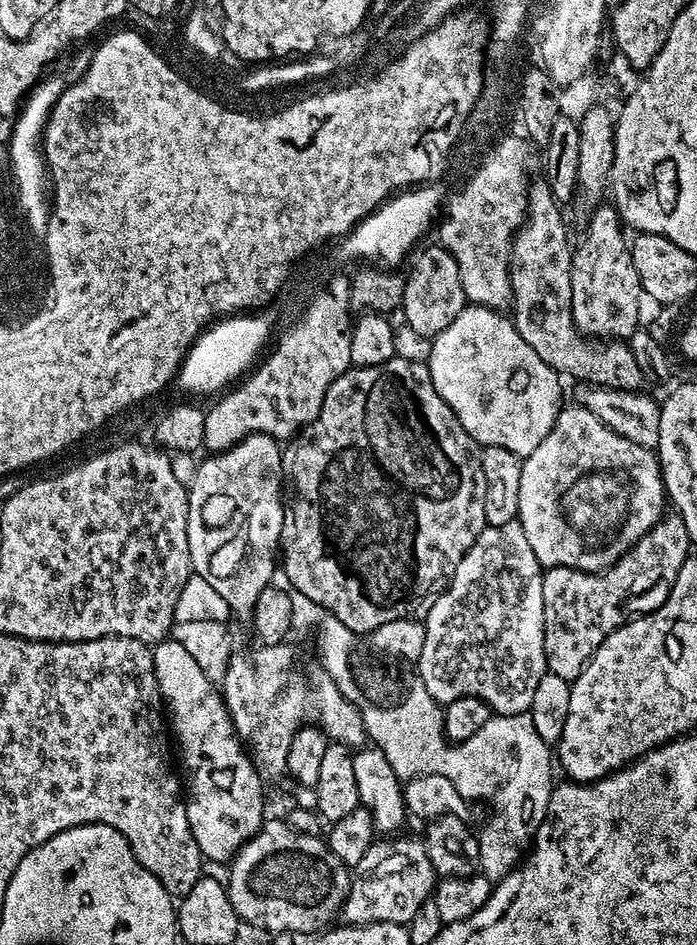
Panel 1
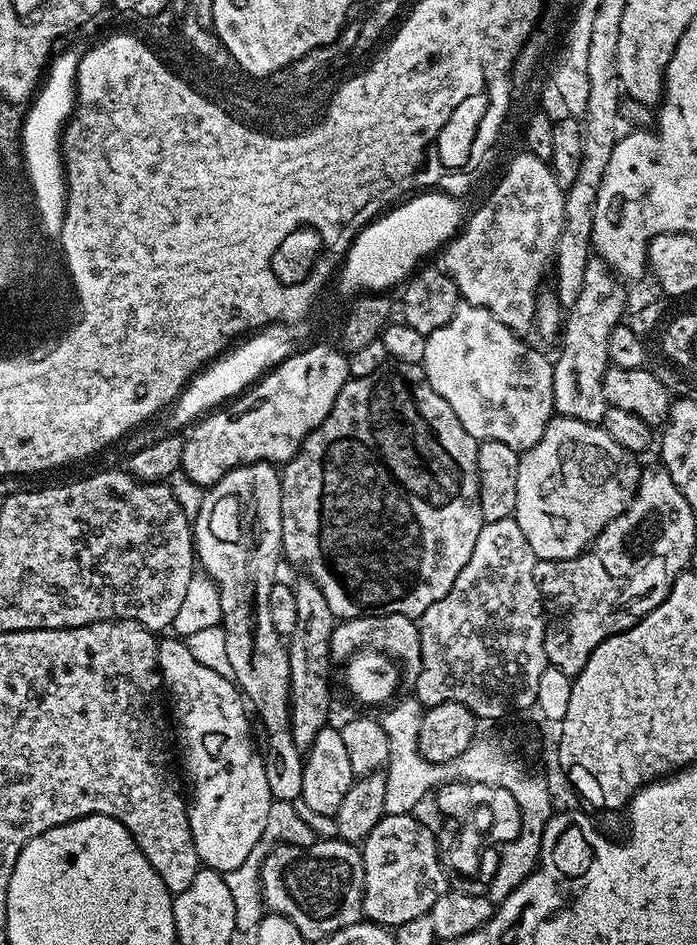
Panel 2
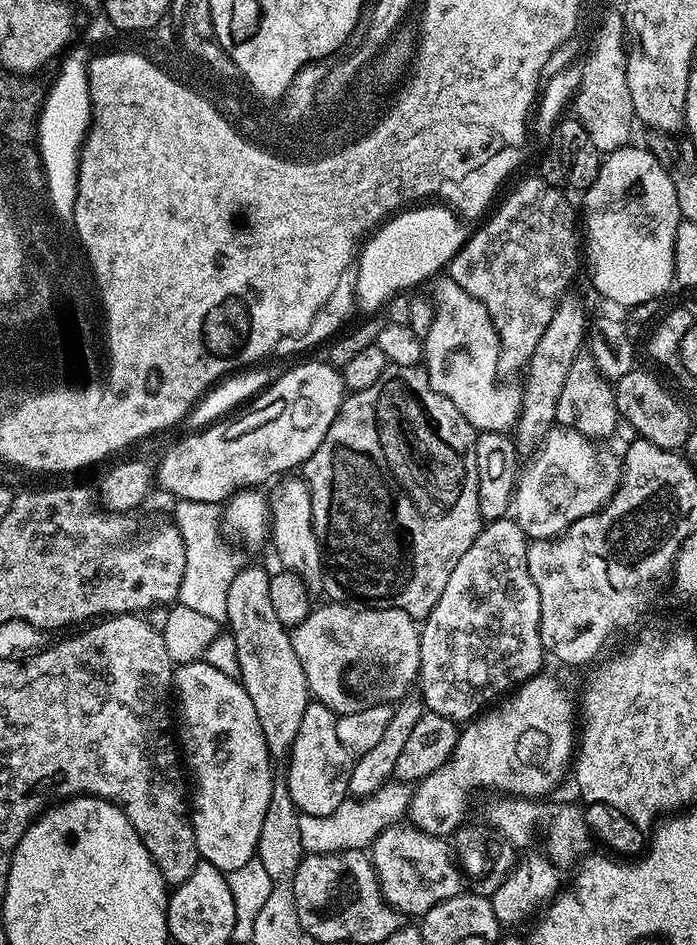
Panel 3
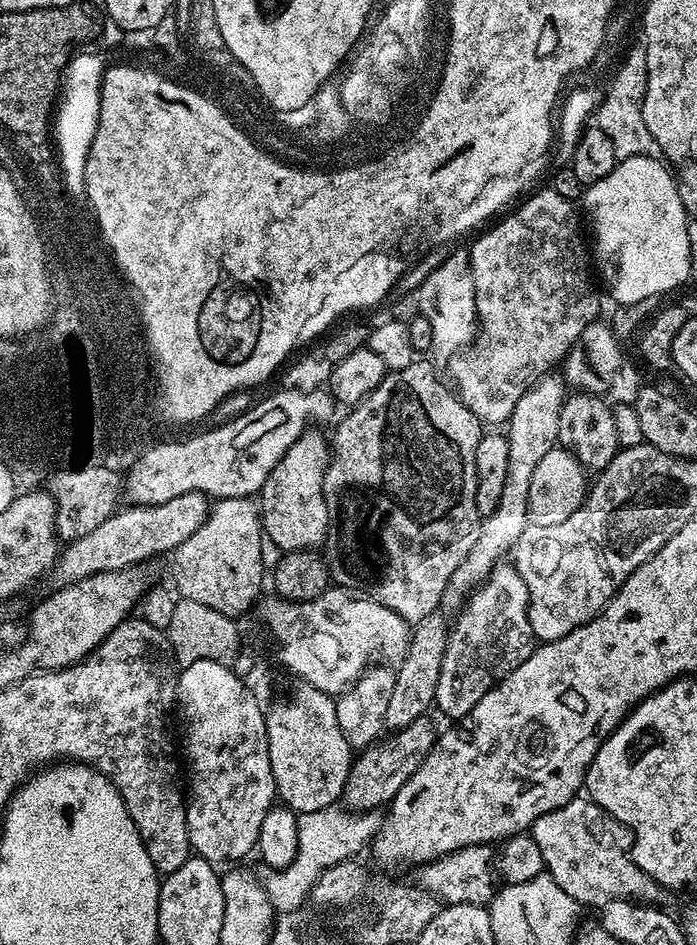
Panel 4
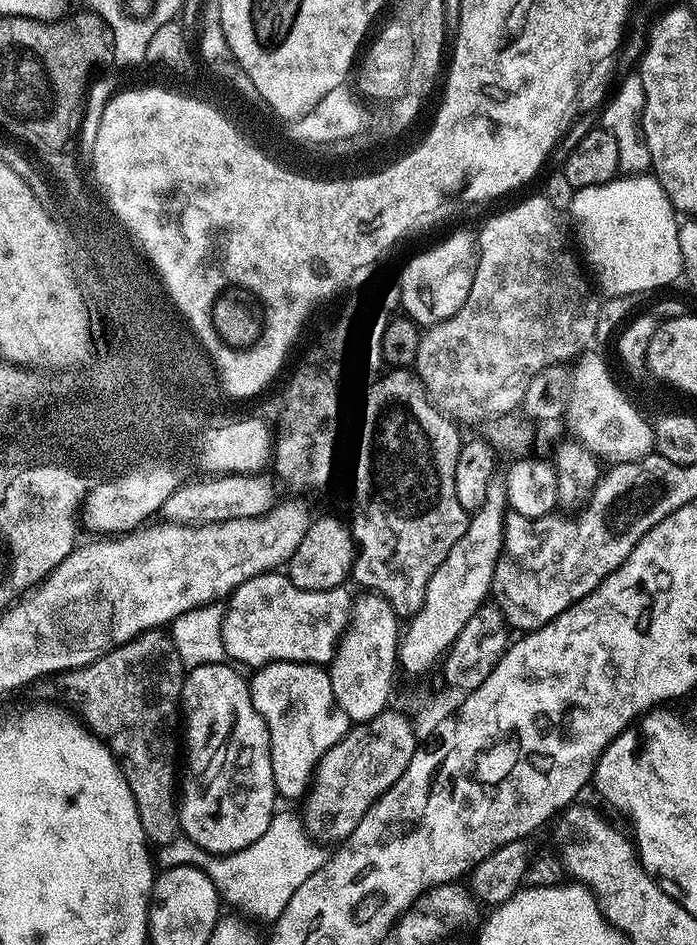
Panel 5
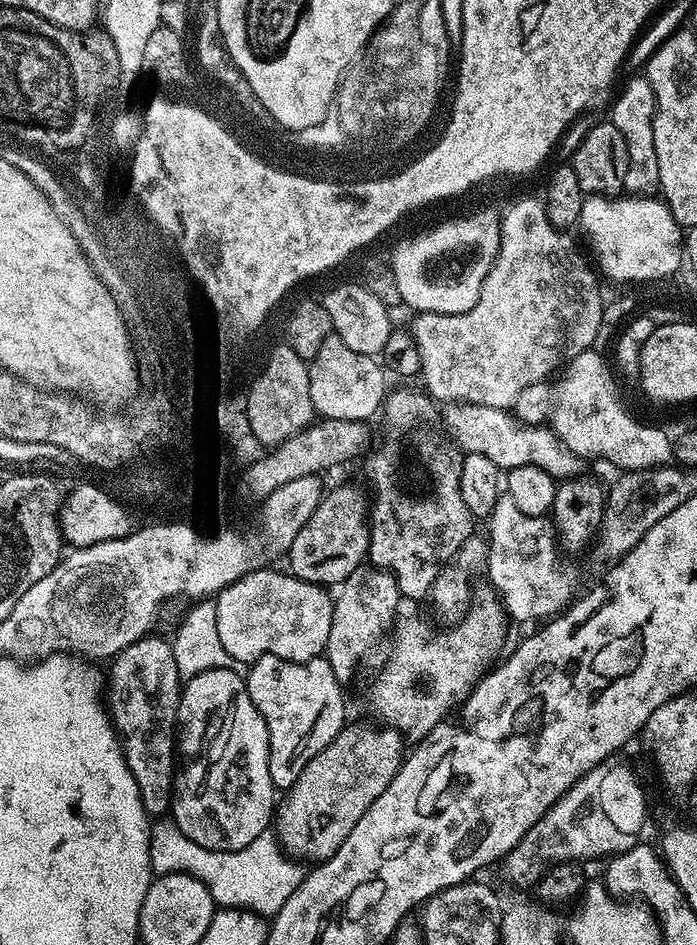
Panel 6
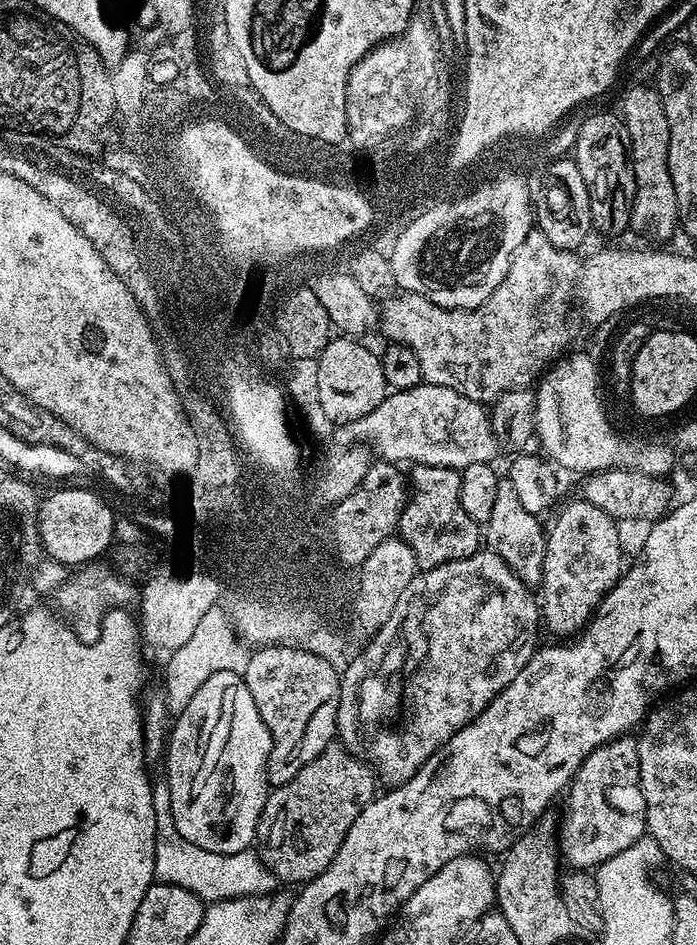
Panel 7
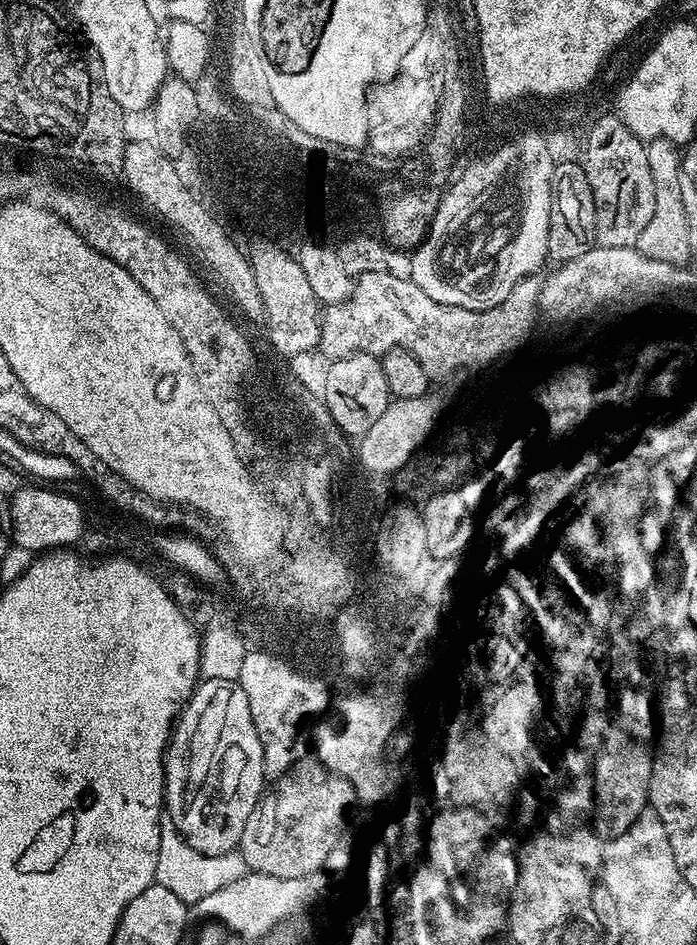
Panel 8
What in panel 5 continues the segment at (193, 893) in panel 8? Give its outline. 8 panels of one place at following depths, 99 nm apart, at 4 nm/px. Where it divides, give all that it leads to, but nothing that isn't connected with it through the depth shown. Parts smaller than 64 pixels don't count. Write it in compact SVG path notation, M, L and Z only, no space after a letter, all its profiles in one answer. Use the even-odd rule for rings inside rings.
M279 809L273 813L262 838L242 851L225 854L208 853L182 834L157 849L156 862L161 869L182 865L202 869L225 903L238 904L267 922L274 922L281 916L299 886L306 882L306 878L312 877L328 859L327 852L316 844L318 842L310 834L304 840L280 840L280 836L288 832L288 824L299 824L301 820L299 813Z

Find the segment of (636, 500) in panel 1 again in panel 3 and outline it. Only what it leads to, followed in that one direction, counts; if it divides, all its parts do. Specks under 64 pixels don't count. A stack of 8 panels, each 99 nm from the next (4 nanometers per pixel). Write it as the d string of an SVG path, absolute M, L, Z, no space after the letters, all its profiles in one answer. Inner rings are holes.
M556 426L549 431L543 444L535 449L536 457L529 462L528 469L525 472L523 469L516 487L514 519L527 537L532 540L550 540L563 536L564 531L571 524L599 512L607 504L608 499L616 493L616 488L620 485L622 460L617 453L615 456L610 449L604 447L608 446L586 438L569 428Z

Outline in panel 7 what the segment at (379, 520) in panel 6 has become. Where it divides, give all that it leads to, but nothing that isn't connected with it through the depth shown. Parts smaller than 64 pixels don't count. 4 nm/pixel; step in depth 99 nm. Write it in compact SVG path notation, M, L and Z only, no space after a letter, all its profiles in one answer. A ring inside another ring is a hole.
M415 465L411 469L410 472L410 491L408 494L408 501L404 503L404 509L400 514L400 522L398 525L398 536L399 539L403 540L405 544L410 546L410 550L414 554L414 558L416 559L417 565L421 569L425 568L434 568L439 569L446 562L450 562L451 560L457 560L458 558L466 558L467 556L476 556L479 553L479 548L481 544L482 548L482 528L481 525L476 524L474 522L474 518L470 518L470 514L466 514L466 510L462 510L462 498L460 497L460 472L454 469L446 469L442 466L430 466L430 465Z

